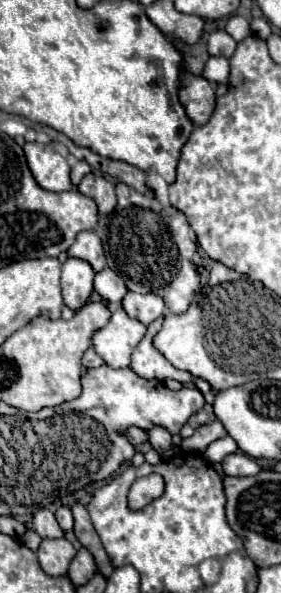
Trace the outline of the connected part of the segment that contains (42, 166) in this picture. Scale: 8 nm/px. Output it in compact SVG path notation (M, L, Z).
M25 143L23 149L31 173L35 175L35 181L43 189L57 193L73 189L73 183L69 179L71 167L63 155L55 153L49 145L41 145L41 143Z

